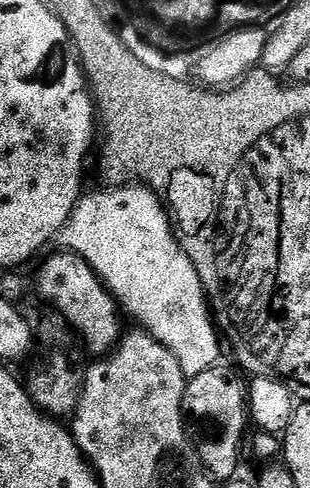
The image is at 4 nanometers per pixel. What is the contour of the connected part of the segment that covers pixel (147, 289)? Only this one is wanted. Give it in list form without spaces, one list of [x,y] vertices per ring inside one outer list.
[[[112,187],[104,192],[108,193],[89,192],[81,196],[76,210],[60,230],[58,241],[64,244],[61,246],[67,252],[86,259],[88,266],[112,294],[117,306],[123,312],[125,309],[130,316],[137,317],[144,330],[154,335],[154,339],[158,339],[158,343],[162,343],[162,347],[166,347],[174,359],[178,359],[178,367],[182,367],[185,378],[202,375],[202,371],[211,369],[221,360],[221,338],[210,312],[204,285],[198,279],[198,271],[194,271],[190,259],[176,241],[165,202],[147,187]]]

